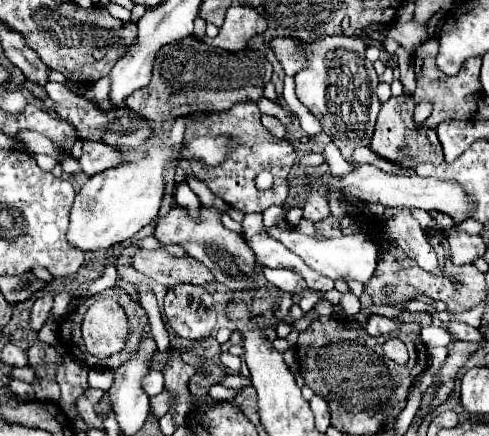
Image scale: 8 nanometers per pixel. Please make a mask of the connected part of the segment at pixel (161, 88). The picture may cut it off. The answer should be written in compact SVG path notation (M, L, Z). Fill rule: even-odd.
M188 36L158 50L150 84L130 94L126 108L142 114L146 122L170 122L194 112L222 112L244 98L258 100L270 76L272 64L260 50L226 52Z

